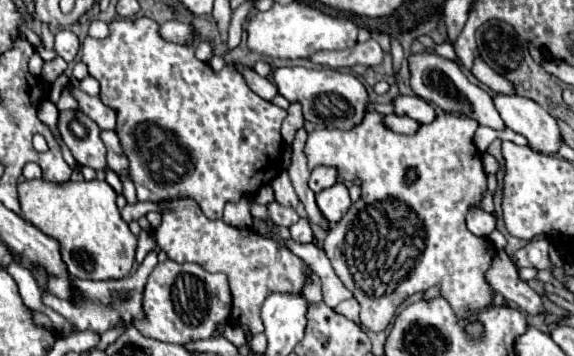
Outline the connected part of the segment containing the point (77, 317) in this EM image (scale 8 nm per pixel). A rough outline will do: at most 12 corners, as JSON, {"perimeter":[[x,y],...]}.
{"perimeter":[[157,252],[121,280],[73,280],[75,302],[45,290],[43,302],[79,332],[107,332],[119,320],[143,318],[141,298]]}

